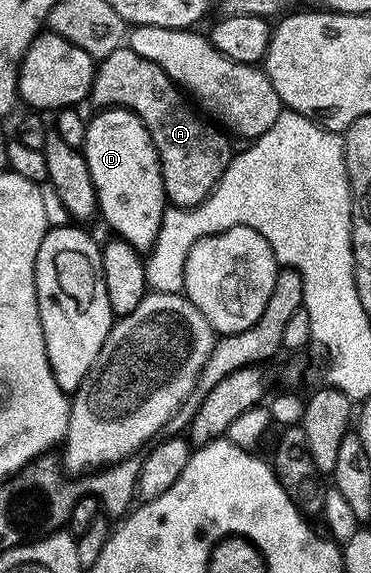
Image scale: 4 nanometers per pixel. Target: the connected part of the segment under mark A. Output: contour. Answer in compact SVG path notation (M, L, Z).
M129 46L113 49L109 57L98 60L89 99L96 103L96 108L123 107L141 117L159 154L165 193L172 207L201 205L201 201L209 198L217 181L221 181L225 169L231 163L232 140L192 106L188 96L159 65L145 61L145 57L133 53Z

